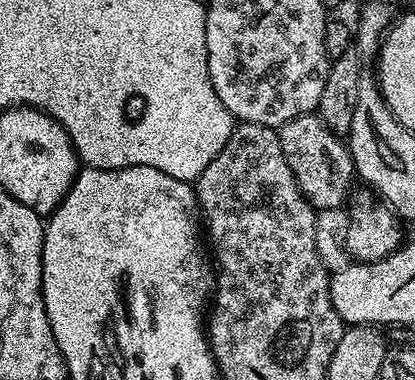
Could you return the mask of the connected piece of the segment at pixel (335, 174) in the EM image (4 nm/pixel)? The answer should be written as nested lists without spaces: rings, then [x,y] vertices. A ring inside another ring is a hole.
[[[315,114],[299,115],[279,128],[282,153],[290,165],[296,184],[305,199],[319,210],[339,208],[349,196],[348,186],[354,180],[352,152],[341,136],[333,135],[332,130]]]

